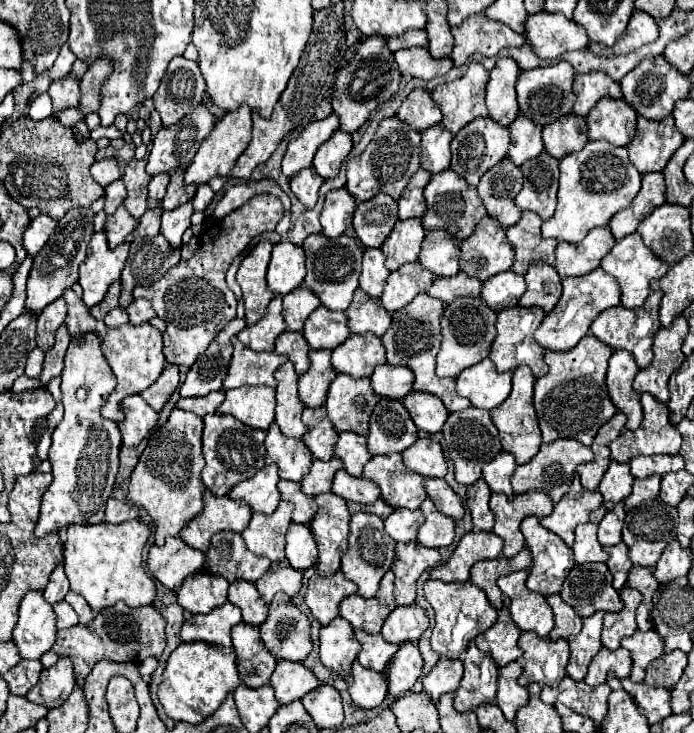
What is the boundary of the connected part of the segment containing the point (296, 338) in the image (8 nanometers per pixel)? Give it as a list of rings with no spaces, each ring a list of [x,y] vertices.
[[[283,332],[275,342],[275,352],[285,354],[293,362],[295,372],[303,374],[309,368],[309,346],[301,332]]]

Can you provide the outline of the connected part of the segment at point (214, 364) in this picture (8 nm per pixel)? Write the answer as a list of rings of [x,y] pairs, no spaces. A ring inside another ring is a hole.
[[[233,318],[213,340],[213,344],[199,356],[199,360],[191,366],[183,386],[181,396],[207,396],[213,390],[221,390],[223,378],[227,374],[227,366],[231,360],[231,338],[245,328],[245,318]]]

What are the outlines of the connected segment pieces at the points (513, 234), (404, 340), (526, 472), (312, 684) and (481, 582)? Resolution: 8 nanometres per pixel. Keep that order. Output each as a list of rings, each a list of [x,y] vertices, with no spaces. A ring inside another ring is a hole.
[[[523,212],[521,220],[507,230],[507,242],[513,246],[515,260],[513,272],[525,274],[529,264],[547,262],[555,264],[555,240],[541,238],[541,218],[535,212]]]
[[[421,294],[411,304],[407,304],[405,308],[401,308],[399,312],[393,314],[391,328],[381,338],[381,342],[387,352],[385,354],[387,364],[407,366],[415,374],[413,390],[435,394],[445,404],[445,408],[449,412],[459,412],[459,410],[469,408],[471,402],[467,398],[461,398],[455,394],[455,380],[453,378],[439,378],[435,374],[435,356],[437,356],[439,344],[441,344],[441,326],[439,326],[441,316],[443,316],[443,302],[437,298],[431,298],[427,294]]]
[[[555,440],[549,444],[541,444],[539,452],[533,456],[531,462],[517,466],[513,478],[511,478],[511,486],[513,486],[513,494],[523,494],[529,490],[541,490],[545,494],[549,494],[549,498],[553,500],[553,504],[557,504],[557,500],[569,490],[573,476],[575,476],[575,468],[579,464],[587,464],[593,460],[593,452],[589,446],[583,446],[577,440]]]
[[[279,660],[271,676],[271,686],[275,688],[275,698],[279,704],[291,704],[293,700],[299,700],[307,692],[315,690],[319,684],[321,682],[309,668],[289,660]]]
[[[523,548],[515,558],[495,558],[495,560],[477,562],[471,568],[471,582],[475,582],[475,586],[479,586],[487,594],[487,600],[491,602],[491,606],[499,610],[503,596],[495,584],[497,578],[507,576],[517,570],[525,570],[529,566],[531,566],[531,552]]]

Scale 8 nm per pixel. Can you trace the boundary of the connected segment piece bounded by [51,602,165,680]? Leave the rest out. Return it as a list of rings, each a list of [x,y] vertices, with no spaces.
[[[119,602],[111,608],[99,612],[91,624],[75,624],[71,628],[59,630],[57,640],[53,644],[53,652],[59,656],[69,656],[75,672],[85,676],[93,670],[99,660],[115,660],[115,662],[139,662],[147,656],[159,658],[165,648],[165,620],[153,606],[129,608]]]

